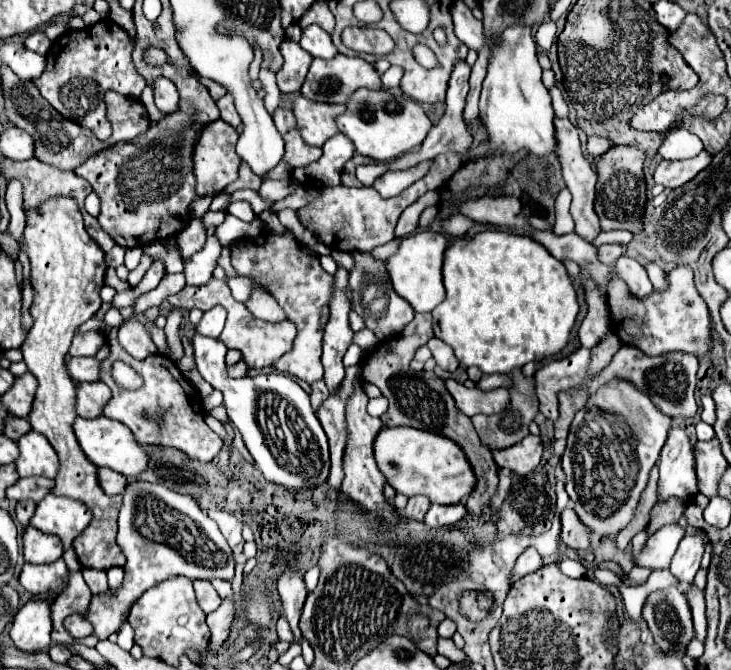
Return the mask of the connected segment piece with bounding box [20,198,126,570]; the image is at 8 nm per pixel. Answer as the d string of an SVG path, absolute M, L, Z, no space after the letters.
M50 198L40 208L26 214L24 252L32 264L30 282L34 286L34 302L30 314L34 318L34 326L30 328L20 350L28 370L38 380L28 422L32 424L32 430L48 438L50 446L60 458L60 470L54 478L56 486L52 494L80 500L92 512L90 526L74 540L74 552L82 568L108 570L112 566L124 566L126 556L116 544L116 516L120 508L120 496L110 498L104 494L96 478L96 466L84 456L84 452L80 452L80 446L76 444L72 430L72 422L76 418L76 388L64 364L74 330L90 320L102 306L100 290L104 286L106 272L104 252L86 234L82 214L76 206L76 200L72 198Z

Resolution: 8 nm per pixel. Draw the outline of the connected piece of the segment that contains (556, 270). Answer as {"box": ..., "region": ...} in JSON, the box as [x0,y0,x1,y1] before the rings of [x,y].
{"box":[432,228,578,374],"region":[[[490,228],[490,230],[484,230],[484,232],[478,232],[474,234],[472,238],[458,238],[454,242],[448,244],[446,252],[444,252],[444,266],[442,266],[442,276],[444,276],[444,286],[446,286],[446,300],[442,304],[438,304],[436,310],[432,310],[432,328],[434,328],[434,336],[444,340],[448,346],[452,346],[454,350],[454,356],[460,360],[460,364],[464,368],[468,366],[478,366],[484,374],[508,374],[512,368],[522,368],[524,364],[528,362],[540,362],[548,356],[554,356],[558,354],[566,344],[568,344],[568,338],[570,338],[570,330],[574,326],[574,320],[576,320],[576,314],[578,314],[578,300],[576,300],[576,290],[572,286],[572,280],[570,276],[566,274],[566,268],[560,260],[556,260],[552,254],[548,254],[548,250],[544,250],[538,242],[534,242],[530,236],[524,236],[524,234],[514,234],[514,232],[508,232],[508,230],[496,230],[496,228]]]}

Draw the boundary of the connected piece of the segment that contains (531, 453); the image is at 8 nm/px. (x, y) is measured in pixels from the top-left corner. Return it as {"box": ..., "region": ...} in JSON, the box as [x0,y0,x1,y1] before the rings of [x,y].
{"box":[492,434,542,474],"region":[[[528,434],[520,444],[514,444],[512,448],[502,448],[500,452],[492,452],[496,464],[500,468],[508,468],[516,474],[530,474],[542,458],[542,440],[540,436]]]}

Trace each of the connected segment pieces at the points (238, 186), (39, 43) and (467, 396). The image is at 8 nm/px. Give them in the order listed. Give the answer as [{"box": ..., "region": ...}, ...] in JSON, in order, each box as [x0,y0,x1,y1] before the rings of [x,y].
[{"box":[222,164,262,194],"region":[[[242,164],[242,166],[240,166],[240,176],[238,176],[238,180],[232,182],[232,184],[228,184],[228,188],[224,188],[222,194],[232,194],[234,190],[242,190],[242,188],[258,190],[260,184],[262,184],[262,180],[260,180],[256,174],[252,174],[252,170],[248,168],[248,164]]]},{"box":[24,32,52,54],"region":[[[32,32],[32,34],[28,34],[26,40],[24,40],[24,44],[26,44],[28,50],[34,50],[38,54],[46,54],[48,48],[52,46],[52,42],[48,40],[48,36],[44,32]]]},{"box":[444,378,510,416],"region":[[[448,378],[444,382],[456,402],[456,408],[460,408],[460,412],[464,412],[466,416],[496,414],[496,412],[504,410],[510,400],[506,388],[496,388],[496,390],[486,392],[480,388],[466,388],[464,384],[458,384],[452,378]]]}]

